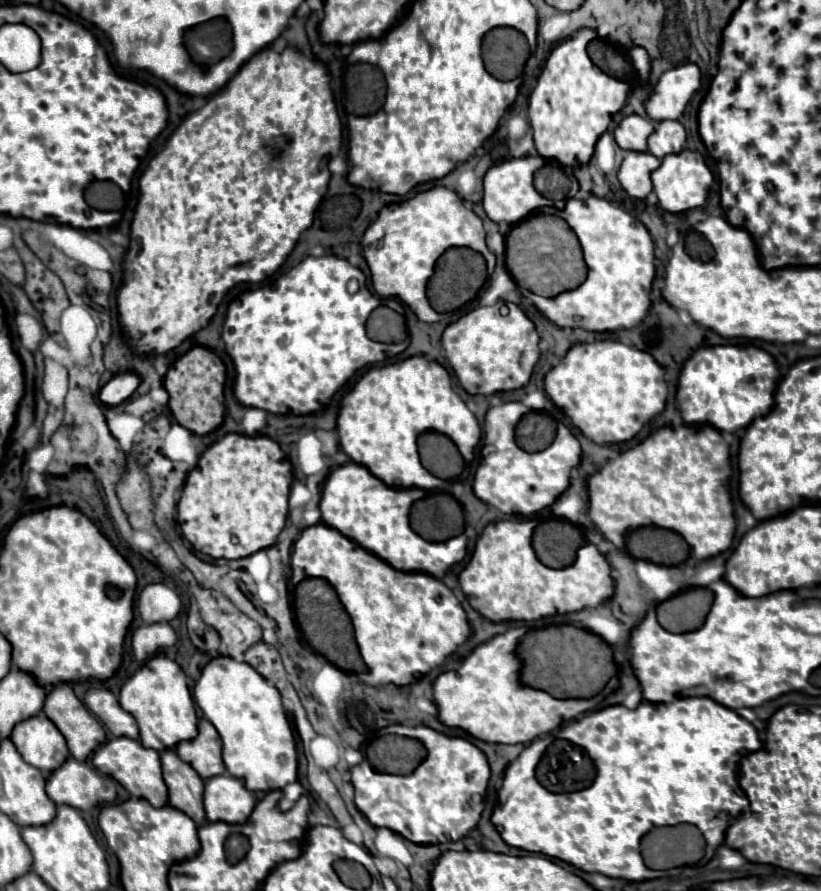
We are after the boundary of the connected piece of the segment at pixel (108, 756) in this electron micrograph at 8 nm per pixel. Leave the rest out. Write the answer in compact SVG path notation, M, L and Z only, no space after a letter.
M115 737L115 739L109 739L105 745L101 745L95 751L93 765L101 773L105 773L105 775L113 777L115 781L119 781L133 797L147 799L153 807L165 807L167 805L167 785L163 781L161 761L159 761L159 753L155 749L147 749L135 739Z

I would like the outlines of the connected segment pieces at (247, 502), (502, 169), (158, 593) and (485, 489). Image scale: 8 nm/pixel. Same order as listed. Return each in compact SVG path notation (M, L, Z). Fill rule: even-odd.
M229 433L201 455L197 467L187 477L187 483L177 503L183 537L193 545L195 551L213 559L241 559L259 549L271 547L287 521L287 499L291 483L293 465L287 461L277 441L265 435L247 437L239 433Z
M519 157L519 159L511 159L499 165L493 165L483 181L483 207L489 215L491 221L499 223L499 225L517 225L521 223L533 209L545 207L545 205L553 205L553 201L545 199L543 195L537 193L535 185L533 185L533 175L537 169L541 169L545 165L543 157Z
M151 583L139 593L137 609L145 623L171 621L181 611L181 599L171 587L163 583Z
M511 401L491 407L485 417L481 465L475 473L473 491L481 501L497 507L503 513L531 515L553 505L555 499L569 487L571 469L581 463L581 445L561 423L557 427L555 441L545 451L525 453L521 447L517 447L515 427L525 413L529 413L529 407L519 401Z

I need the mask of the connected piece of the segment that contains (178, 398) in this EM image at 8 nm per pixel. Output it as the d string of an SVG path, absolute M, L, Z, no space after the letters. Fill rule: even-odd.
M193 347L165 375L165 391L169 393L169 411L179 425L185 429L207 435L223 423L225 415L225 365L223 361L207 347Z

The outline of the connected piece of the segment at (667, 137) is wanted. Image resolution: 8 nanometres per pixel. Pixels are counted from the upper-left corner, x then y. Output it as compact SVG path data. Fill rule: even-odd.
M661 121L655 127L655 133L649 137L649 153L663 159L671 153L681 153L687 141L685 127L679 121Z

